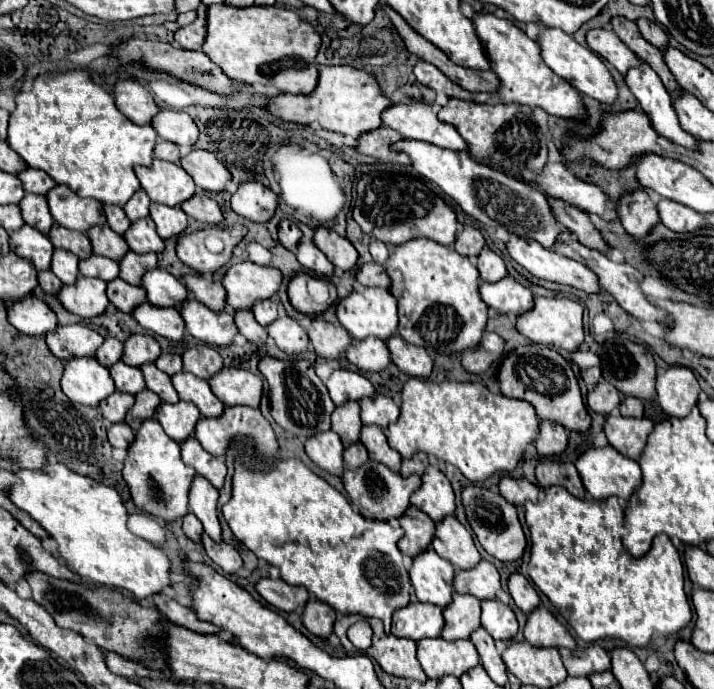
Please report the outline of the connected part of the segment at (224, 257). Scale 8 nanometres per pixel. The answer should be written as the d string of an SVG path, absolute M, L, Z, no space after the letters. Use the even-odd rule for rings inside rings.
M236 224L232 228L206 228L194 234L182 234L178 240L178 258L194 272L212 276L232 256L234 246L246 234L246 226Z

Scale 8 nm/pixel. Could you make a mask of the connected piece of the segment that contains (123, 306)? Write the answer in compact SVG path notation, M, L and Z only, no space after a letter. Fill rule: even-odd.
M116 278L114 282L108 282L108 298L118 310L122 310L126 314L132 314L136 306L148 302L148 296L146 296L144 288L130 286L122 278Z

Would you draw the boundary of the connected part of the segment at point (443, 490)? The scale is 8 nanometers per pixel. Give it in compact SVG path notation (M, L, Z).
M434 466L426 470L422 478L422 490L414 494L412 506L428 514L434 522L442 522L446 516L456 512L456 494L448 482L448 478Z

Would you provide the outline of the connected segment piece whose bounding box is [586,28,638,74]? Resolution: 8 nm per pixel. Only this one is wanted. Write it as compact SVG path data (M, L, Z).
M592 28L586 34L586 42L592 52L608 60L620 74L638 64L638 56L608 28Z

